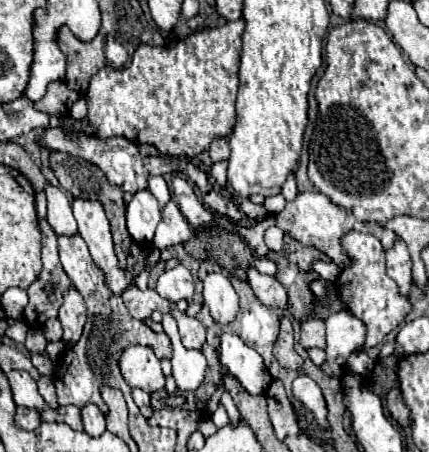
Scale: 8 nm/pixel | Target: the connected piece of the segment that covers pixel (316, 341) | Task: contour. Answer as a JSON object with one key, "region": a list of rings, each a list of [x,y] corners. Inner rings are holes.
{"region":[[[304,319],[302,323],[302,333],[300,333],[300,345],[304,349],[312,349],[312,347],[320,347],[326,349],[326,329],[324,329],[324,321],[318,319]]]}

